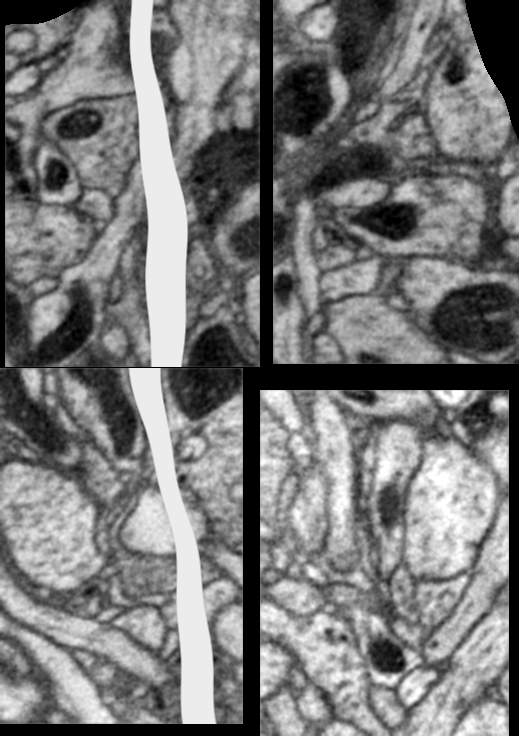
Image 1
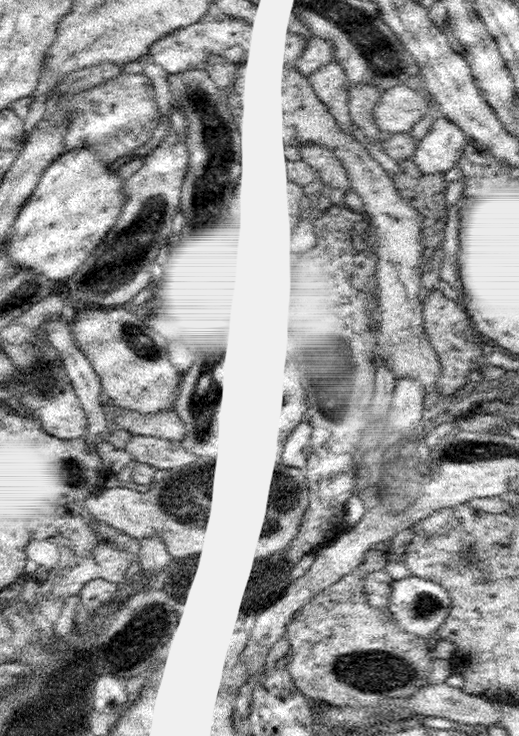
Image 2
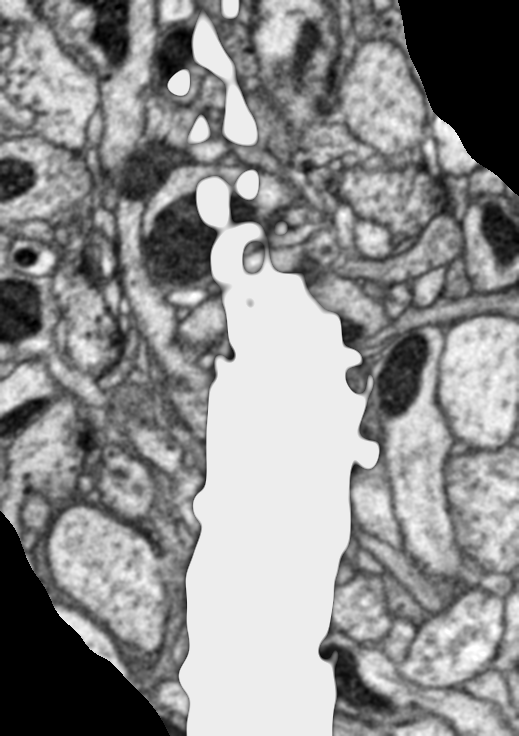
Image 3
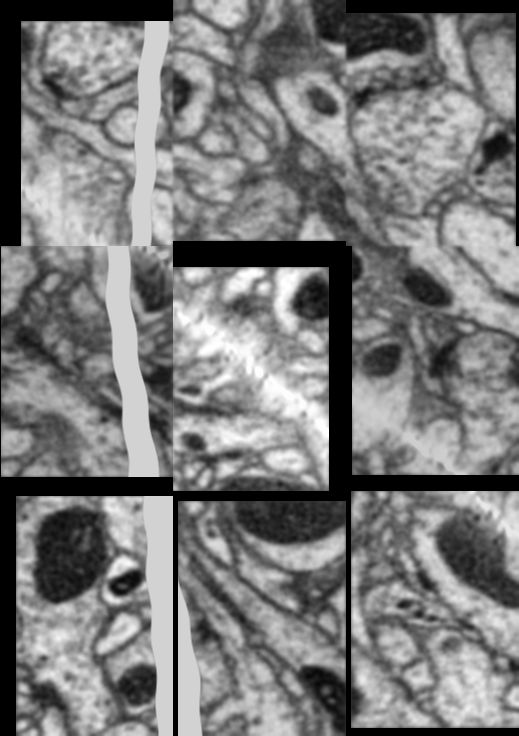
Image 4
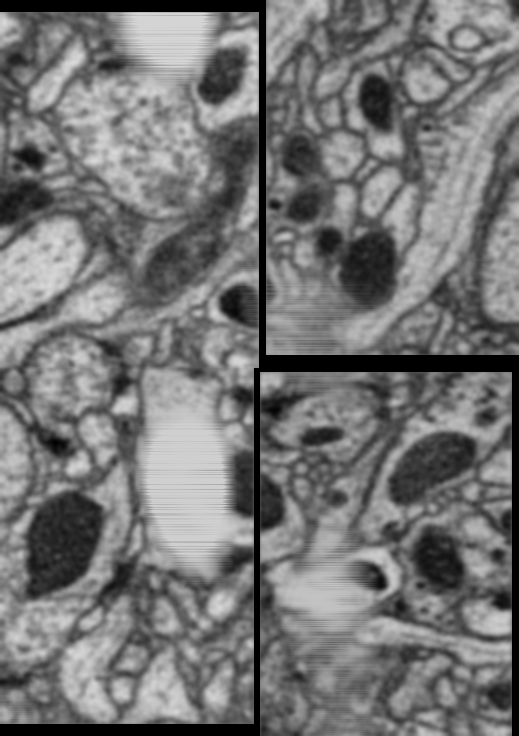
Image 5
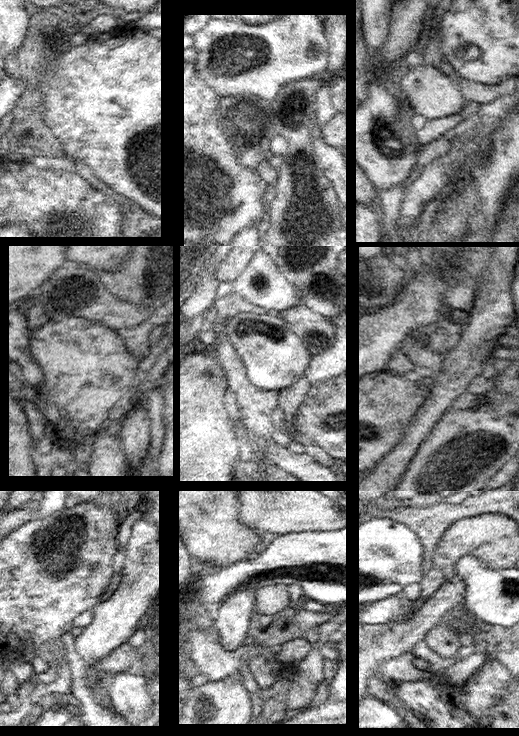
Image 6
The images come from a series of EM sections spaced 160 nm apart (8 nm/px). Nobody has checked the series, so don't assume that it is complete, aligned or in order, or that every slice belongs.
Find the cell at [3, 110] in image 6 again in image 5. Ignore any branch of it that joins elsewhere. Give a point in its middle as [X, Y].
[42, 95]

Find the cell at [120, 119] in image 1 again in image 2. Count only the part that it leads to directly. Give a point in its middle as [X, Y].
[339, 653]

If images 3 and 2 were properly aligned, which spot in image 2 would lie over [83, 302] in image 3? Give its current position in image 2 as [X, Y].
[392, 518]

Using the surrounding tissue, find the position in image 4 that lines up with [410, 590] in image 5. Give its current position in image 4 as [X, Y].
[96, 591]

